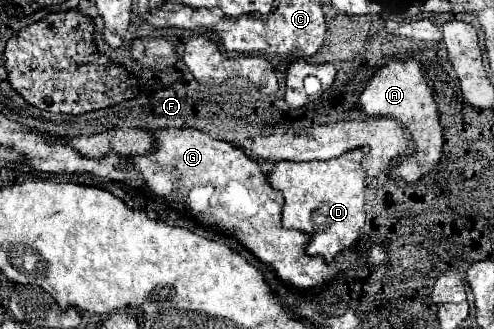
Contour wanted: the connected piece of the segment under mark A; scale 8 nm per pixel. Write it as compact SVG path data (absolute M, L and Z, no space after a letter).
M415 59L407 61L389 61L383 65L367 83L363 93L359 95L359 109L367 113L369 117L393 117L403 123L403 127L411 133L413 143L415 143L415 153L403 159L395 167L395 177L393 179L403 179L407 183L417 181L419 177L425 175L427 169L433 169L435 159L441 157L443 149L443 129L439 125L439 111L437 103L433 99L431 87L423 79L421 63Z

